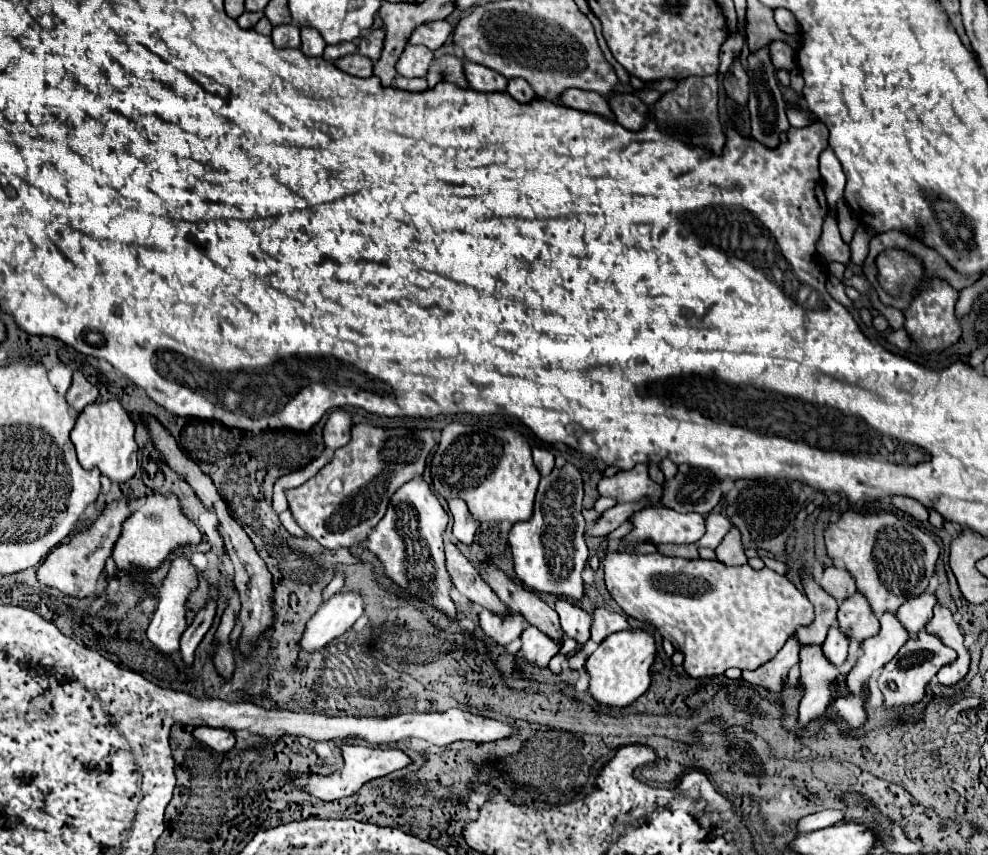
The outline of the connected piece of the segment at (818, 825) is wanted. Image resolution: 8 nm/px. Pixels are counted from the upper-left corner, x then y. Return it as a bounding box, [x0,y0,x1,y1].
[797,811,845,833]

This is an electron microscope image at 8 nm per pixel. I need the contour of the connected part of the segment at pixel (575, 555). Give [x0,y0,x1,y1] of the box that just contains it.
[509,463,589,601]

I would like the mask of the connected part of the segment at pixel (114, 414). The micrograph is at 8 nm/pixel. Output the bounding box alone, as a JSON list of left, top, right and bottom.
[71,399,137,481]

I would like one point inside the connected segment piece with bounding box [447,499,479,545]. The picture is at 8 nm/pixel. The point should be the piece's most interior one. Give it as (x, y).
(464, 524)

